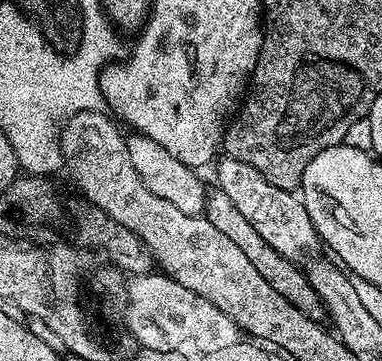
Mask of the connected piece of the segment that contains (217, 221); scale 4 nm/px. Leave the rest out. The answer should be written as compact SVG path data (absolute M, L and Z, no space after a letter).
M208 190L205 218L220 233L225 233L225 237L229 237L229 241L233 241L233 245L237 245L237 249L241 249L241 253L245 253L249 257L250 264L261 273L262 277L265 277L266 281L273 285L273 288L277 289L277 293L281 293L282 297L295 305L301 313L305 313L306 317L318 321L324 318L323 302L307 279L306 270L303 270L296 262L281 257L281 253L277 253L267 245L264 238L261 237L261 233L257 233L257 229L253 229L253 225L249 225L249 221L245 221L245 217L241 217L237 205L233 205L233 201L229 201L229 197L225 197L223 191Z

